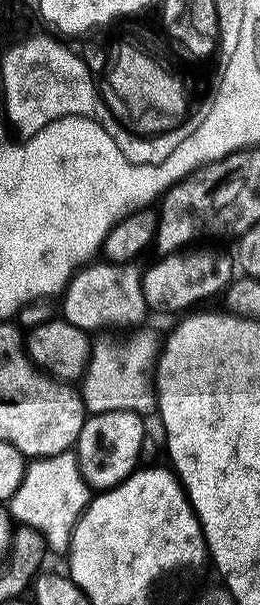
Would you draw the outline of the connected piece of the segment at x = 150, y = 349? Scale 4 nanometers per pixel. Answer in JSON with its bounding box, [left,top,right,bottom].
[81,328,161,414]

